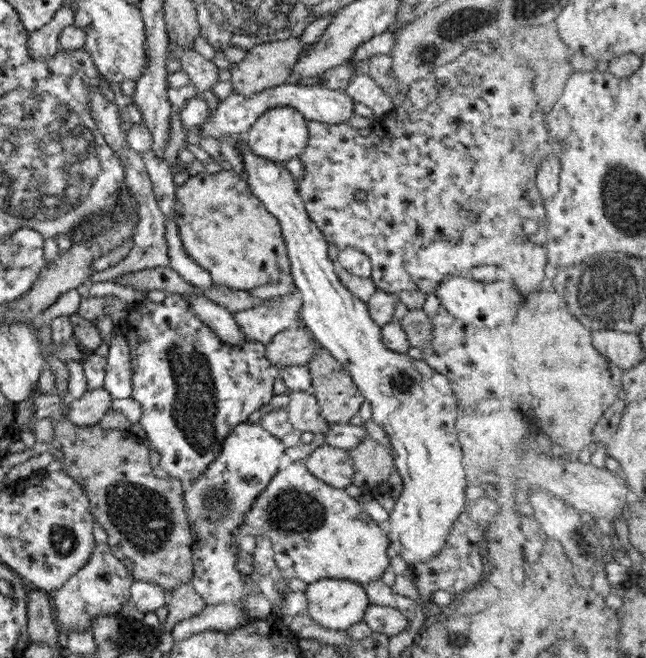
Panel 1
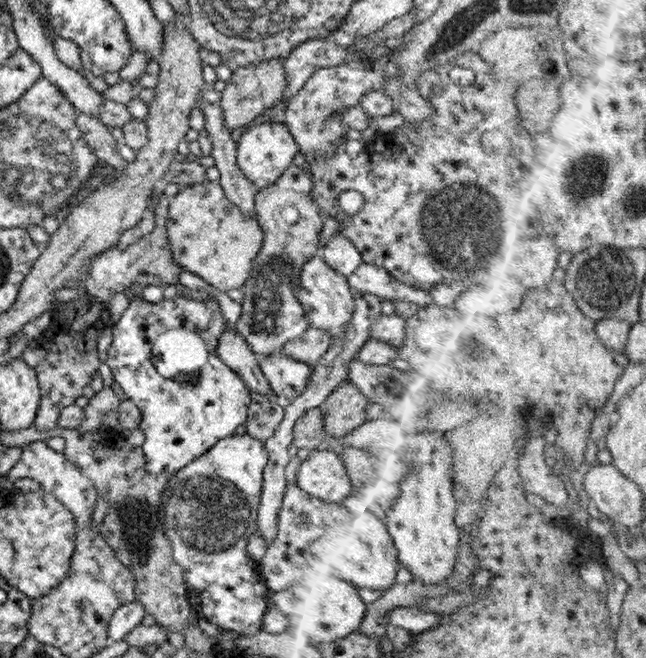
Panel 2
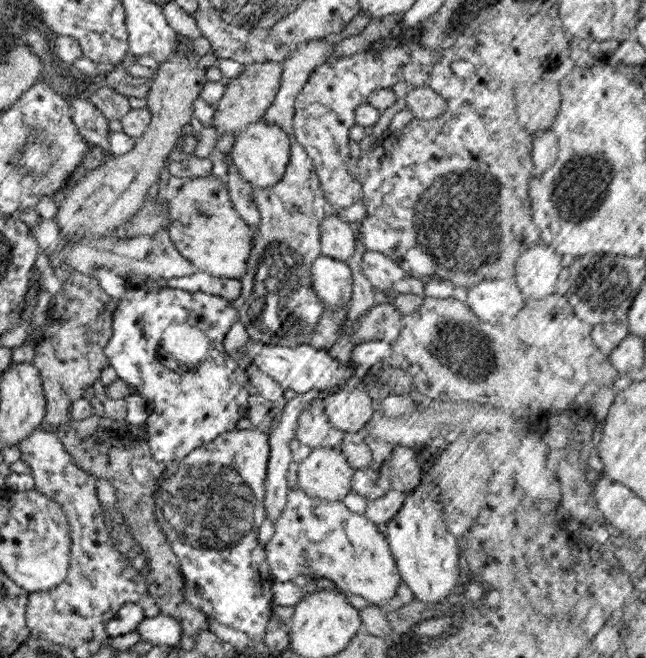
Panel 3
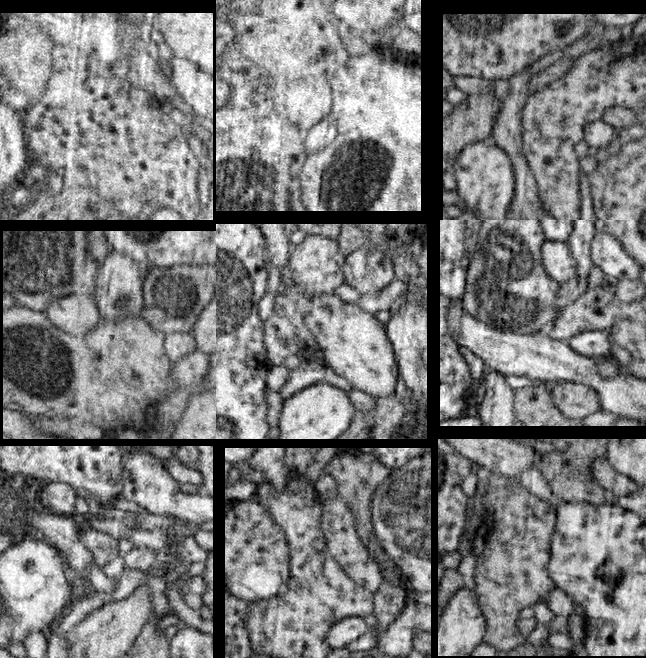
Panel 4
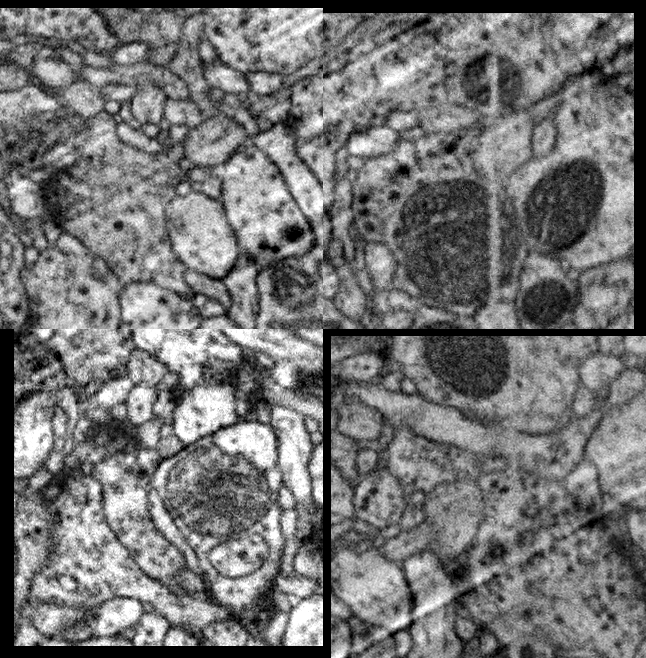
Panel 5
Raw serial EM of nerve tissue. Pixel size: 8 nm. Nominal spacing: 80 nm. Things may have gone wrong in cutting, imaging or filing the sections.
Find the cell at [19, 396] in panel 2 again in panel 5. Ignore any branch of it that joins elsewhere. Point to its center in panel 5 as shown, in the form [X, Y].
[31, 426]

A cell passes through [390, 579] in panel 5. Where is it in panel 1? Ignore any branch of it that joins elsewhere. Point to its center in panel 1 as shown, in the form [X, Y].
[316, 532]

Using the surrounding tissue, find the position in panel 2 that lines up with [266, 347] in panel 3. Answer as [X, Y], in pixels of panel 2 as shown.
[263, 354]

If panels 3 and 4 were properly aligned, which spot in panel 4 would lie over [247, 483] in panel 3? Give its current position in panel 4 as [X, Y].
[243, 268]

